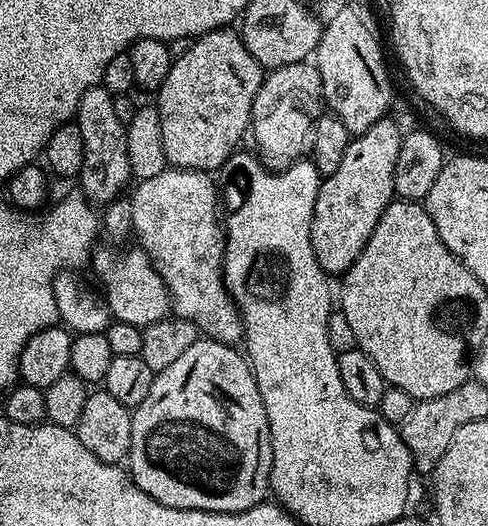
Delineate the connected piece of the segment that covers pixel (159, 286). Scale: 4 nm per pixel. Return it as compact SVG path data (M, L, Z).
M133 245L130 251L112 251L112 246L98 246L91 256L91 268L97 274L100 290L109 305L112 318L118 323L139 328L159 322L170 314L169 290L163 277L153 267L149 254Z

